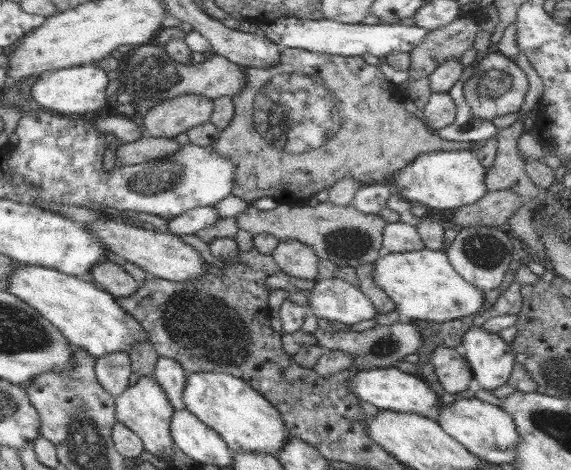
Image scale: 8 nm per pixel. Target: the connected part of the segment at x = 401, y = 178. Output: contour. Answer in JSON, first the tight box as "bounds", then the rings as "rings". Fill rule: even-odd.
{"bounds":[391,150,488,211],"rings":[[[435,150],[421,154],[399,170],[396,185],[391,190],[413,205],[428,207],[433,211],[457,210],[475,204],[488,191],[485,188],[485,168],[471,150]]]}

